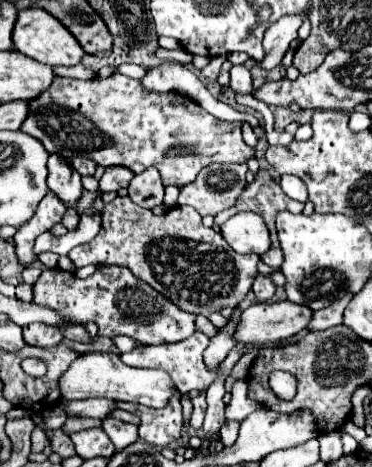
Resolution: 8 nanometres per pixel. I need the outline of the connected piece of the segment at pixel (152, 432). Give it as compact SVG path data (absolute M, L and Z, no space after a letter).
M174 390L172 398L164 408L148 408L142 404L128 404L118 402L116 404L122 410L128 410L140 418L138 434L144 442L154 446L168 446L170 442L176 442L180 438L182 428L182 406L180 406L180 392Z

